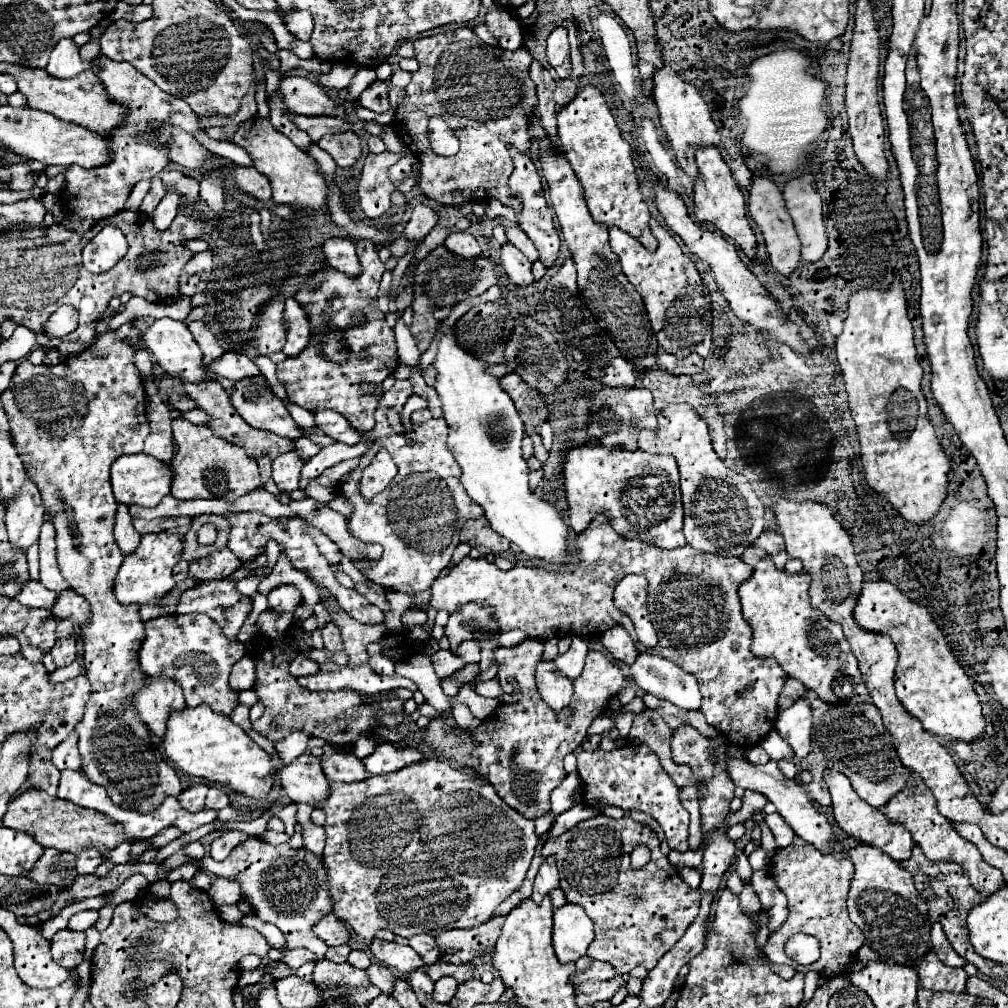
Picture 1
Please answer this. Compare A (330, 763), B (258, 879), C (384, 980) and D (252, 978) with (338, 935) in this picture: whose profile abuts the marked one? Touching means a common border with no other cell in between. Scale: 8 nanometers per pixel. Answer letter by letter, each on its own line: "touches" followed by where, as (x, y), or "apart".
A: apart
B: touches (317, 935)
C: apart
D: apart

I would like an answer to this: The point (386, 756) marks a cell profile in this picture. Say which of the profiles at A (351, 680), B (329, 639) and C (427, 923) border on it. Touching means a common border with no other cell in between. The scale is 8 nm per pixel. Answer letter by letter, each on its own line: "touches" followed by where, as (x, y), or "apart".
A: apart
B: apart
C: touches (400, 768)

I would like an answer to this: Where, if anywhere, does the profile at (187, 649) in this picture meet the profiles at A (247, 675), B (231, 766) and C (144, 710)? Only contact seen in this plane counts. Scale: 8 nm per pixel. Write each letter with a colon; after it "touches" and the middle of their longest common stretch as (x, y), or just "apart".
A: touches (230, 674)
B: touches (210, 709)
C: touches (175, 682)

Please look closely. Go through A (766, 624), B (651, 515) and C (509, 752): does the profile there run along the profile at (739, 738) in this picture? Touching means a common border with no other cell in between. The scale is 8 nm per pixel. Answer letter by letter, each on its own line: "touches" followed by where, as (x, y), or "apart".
A: touches (752, 629)
B: touches (625, 537)
C: touches (535, 638)

